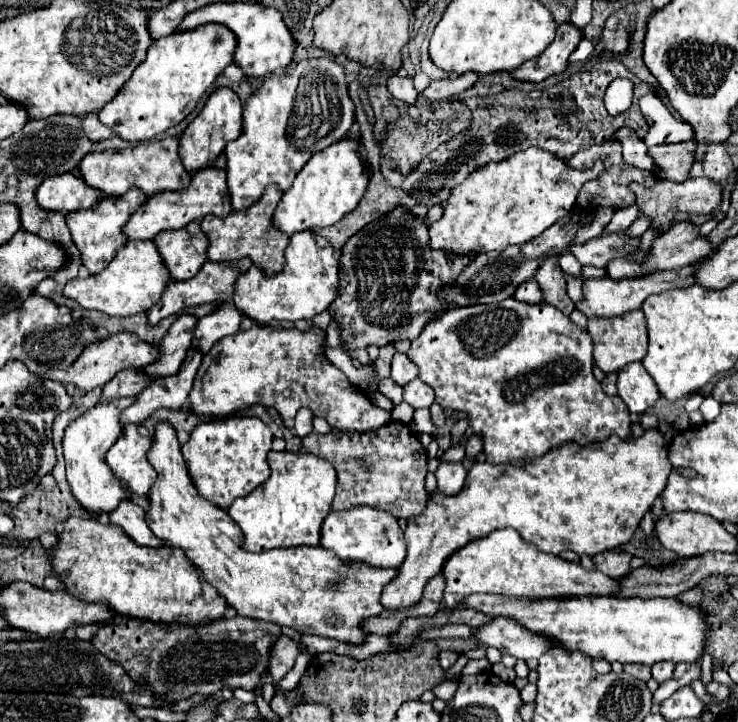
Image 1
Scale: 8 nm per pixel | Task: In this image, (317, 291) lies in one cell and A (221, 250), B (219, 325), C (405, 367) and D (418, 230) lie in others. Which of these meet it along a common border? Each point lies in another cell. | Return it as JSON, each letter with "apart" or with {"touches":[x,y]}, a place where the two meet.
{"A":{"touches":[277,271]},"B":{"touches":[236,307]},"C":"apart","D":{"touches":[338,281]}}

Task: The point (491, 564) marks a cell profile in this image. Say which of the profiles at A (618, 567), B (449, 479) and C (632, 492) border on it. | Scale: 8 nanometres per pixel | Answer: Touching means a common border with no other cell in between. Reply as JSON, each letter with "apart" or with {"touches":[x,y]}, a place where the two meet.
{"A":{"touches":[606,574]},"B":"apart","C":{"touches":[497,529]}}

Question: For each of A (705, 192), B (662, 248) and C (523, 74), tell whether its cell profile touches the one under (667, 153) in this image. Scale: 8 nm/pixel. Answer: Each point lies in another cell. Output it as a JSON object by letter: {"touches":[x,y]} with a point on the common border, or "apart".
{"A":{"touches":[673,181]},"B":"apart","C":"apart"}

